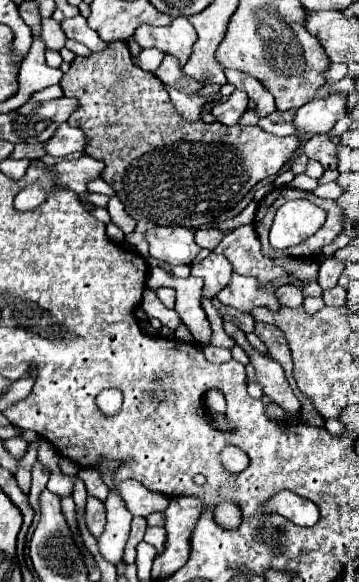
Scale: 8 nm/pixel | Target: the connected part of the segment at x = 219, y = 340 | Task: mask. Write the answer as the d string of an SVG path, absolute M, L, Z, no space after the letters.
M203 298L203 310L207 312L207 318L209 318L211 328L213 328L213 336L211 336L211 340L209 340L207 344L209 344L209 346L219 346L219 348L229 348L229 350L231 350L231 348L235 346L235 340L225 334L225 330L223 330L223 326L221 326L223 320L219 318L217 310L213 308L213 304L211 304L207 298Z

